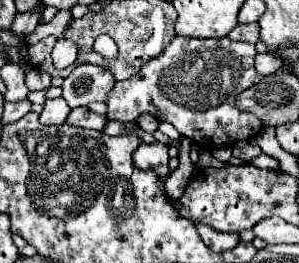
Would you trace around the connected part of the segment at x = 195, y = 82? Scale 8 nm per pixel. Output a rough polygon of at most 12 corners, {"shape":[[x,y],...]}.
{"shape":[[176,36],[108,94],[108,120],[148,112],[204,150],[262,122],[236,96],[256,48]]}

